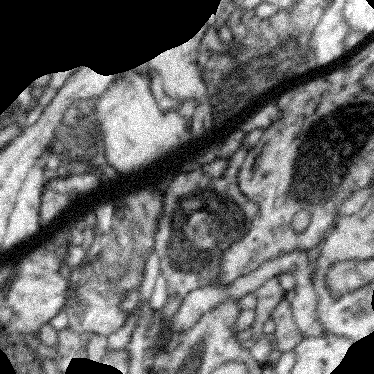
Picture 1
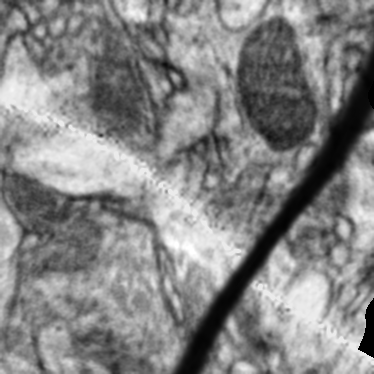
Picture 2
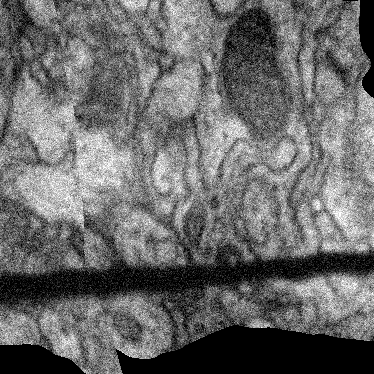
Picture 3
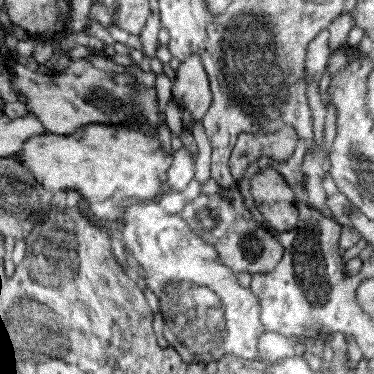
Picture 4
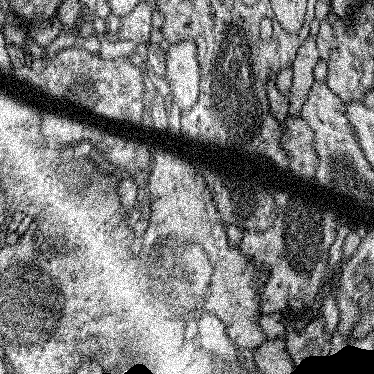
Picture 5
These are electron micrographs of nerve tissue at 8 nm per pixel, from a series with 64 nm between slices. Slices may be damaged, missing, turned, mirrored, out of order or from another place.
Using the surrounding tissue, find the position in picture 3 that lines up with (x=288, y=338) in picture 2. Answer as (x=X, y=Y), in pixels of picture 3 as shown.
(x=305, y=297)

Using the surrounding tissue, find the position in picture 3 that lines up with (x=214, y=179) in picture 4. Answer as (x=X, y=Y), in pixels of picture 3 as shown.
(x=201, y=182)

